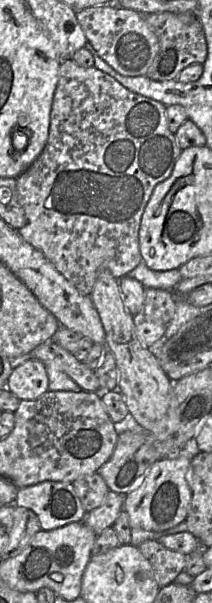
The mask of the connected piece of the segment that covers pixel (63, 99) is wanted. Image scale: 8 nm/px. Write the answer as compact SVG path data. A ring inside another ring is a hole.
M64 59L60 65L59 80L53 97L46 146L33 164L16 178L18 200L27 218L26 225L18 229L18 233L41 251L80 292L89 295L101 271L109 270L115 278L121 279L143 262L139 249L139 228L143 212L156 185L171 175L181 152L175 134L169 130L166 106L163 103L128 90L115 78L94 66L82 67L72 59Z

